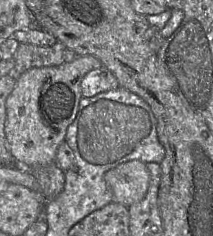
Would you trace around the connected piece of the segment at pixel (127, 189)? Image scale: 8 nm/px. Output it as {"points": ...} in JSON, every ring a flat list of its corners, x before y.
{"points":[[131,160,108,170,104,180,112,192,112,202,129,207,146,195,150,174,146,163]]}

